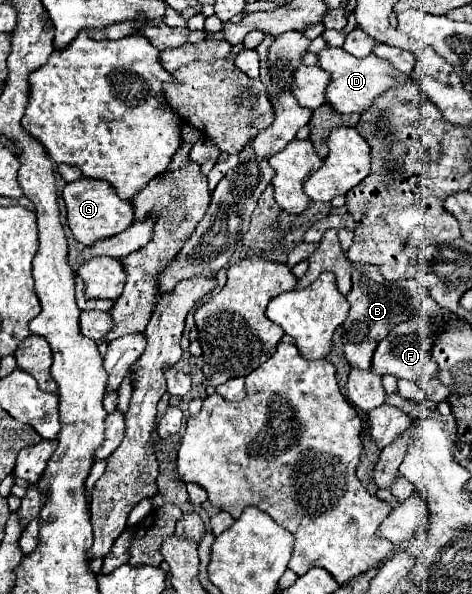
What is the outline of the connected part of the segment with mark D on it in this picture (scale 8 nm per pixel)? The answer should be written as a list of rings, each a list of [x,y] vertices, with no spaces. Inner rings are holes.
[[[340,47],[324,49],[318,55],[320,55],[318,65],[332,75],[332,83],[326,89],[326,99],[328,99],[330,105],[334,105],[334,109],[338,113],[364,113],[364,109],[372,107],[372,103],[374,103],[374,99],[378,95],[384,95],[388,89],[398,87],[398,85],[402,85],[402,83],[406,83],[410,79],[410,75],[388,67],[386,61],[380,61],[374,55],[356,59],[356,57],[348,55],[348,51],[344,51]]]

